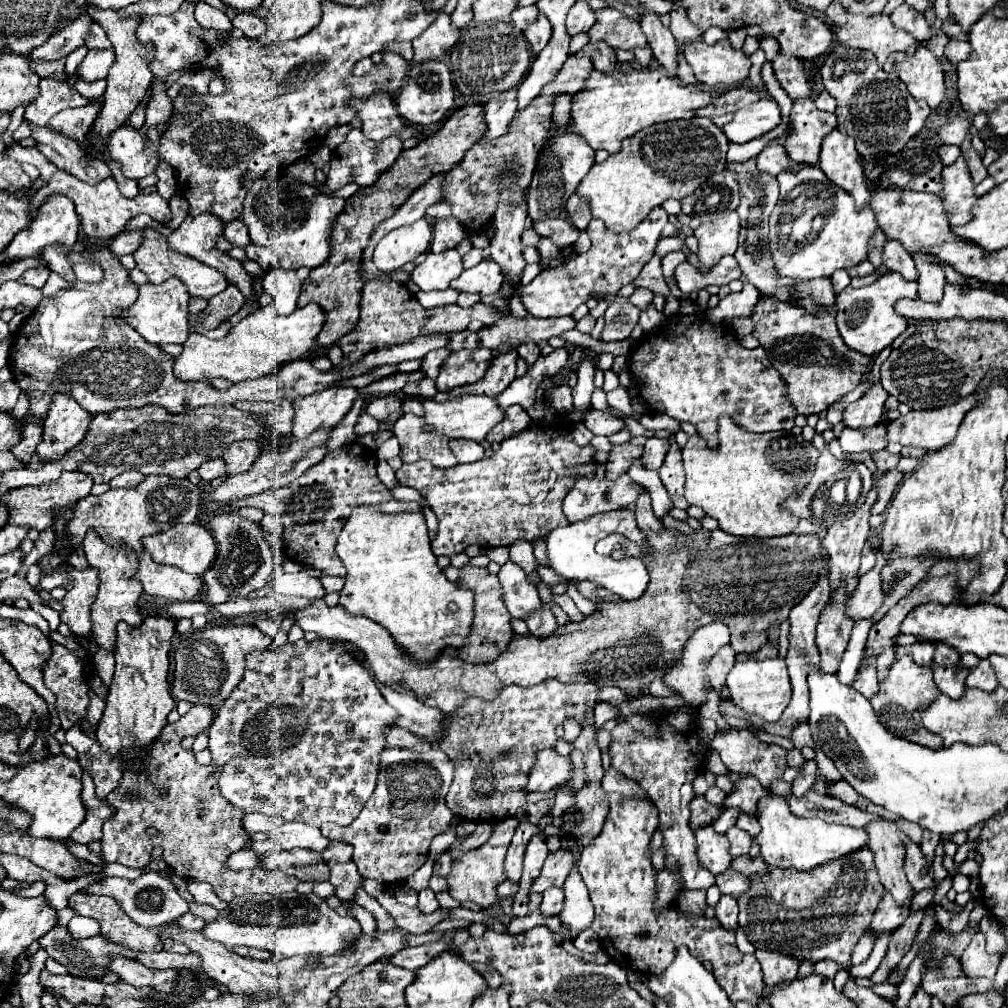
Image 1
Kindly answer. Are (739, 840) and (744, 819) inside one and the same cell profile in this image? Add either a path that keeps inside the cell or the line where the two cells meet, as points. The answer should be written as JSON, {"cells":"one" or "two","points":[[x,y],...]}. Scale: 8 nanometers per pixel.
{"cells":"two","points":[[737,826],[740,829],[747,831],[750,834],[750,837],[754,839]]}

